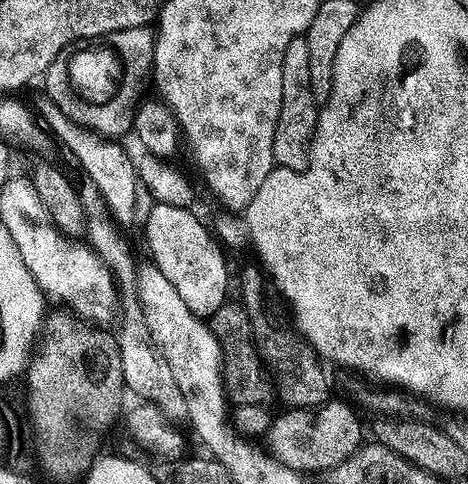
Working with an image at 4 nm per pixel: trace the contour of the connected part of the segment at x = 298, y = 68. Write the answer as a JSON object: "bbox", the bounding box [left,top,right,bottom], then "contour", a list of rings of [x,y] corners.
{"bbox":[272,37,318,171],"contour":[[[301,37],[286,45],[286,57],[282,57],[282,113],[274,129],[272,161],[275,166],[302,171],[308,166],[308,144],[316,128],[318,105],[314,93],[310,93],[310,56],[306,41]]]}

